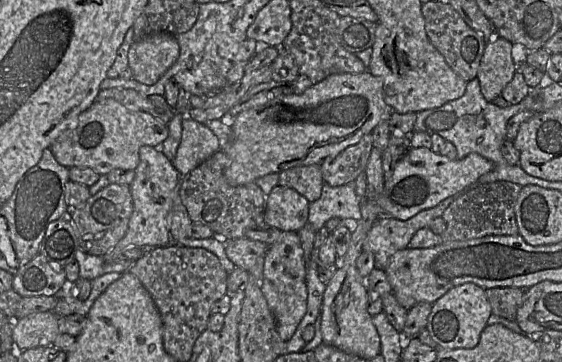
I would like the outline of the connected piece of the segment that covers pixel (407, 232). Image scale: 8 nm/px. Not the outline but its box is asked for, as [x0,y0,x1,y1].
[363,196,457,270]

